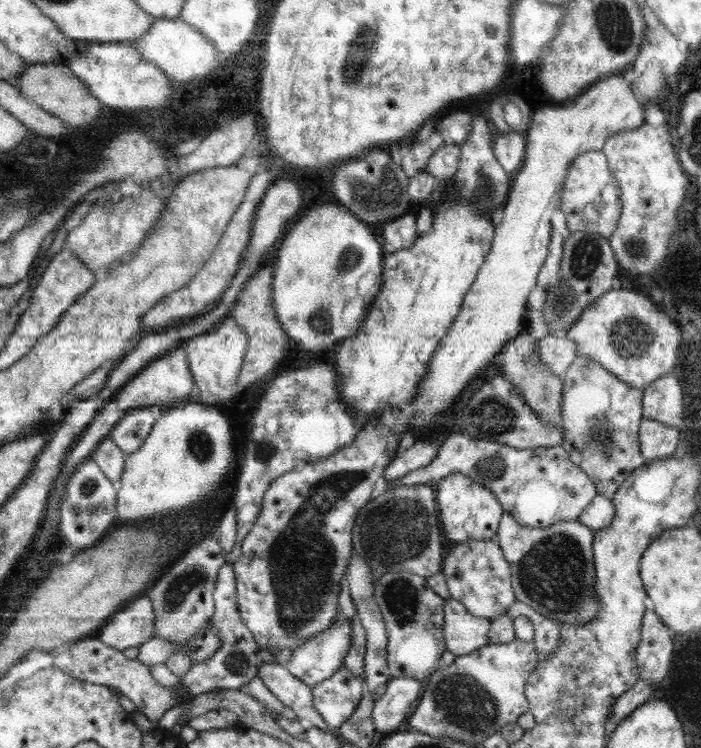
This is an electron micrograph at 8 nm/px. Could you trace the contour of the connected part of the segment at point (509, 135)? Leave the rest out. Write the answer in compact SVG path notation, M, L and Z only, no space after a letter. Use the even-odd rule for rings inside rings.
M494 132L494 157L502 169L512 177L522 167L526 150L525 142L525 135L518 132Z

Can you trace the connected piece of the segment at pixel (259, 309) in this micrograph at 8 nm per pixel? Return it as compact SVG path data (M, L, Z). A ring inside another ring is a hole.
M262 268L258 274L253 275L238 295L235 306L230 313L236 323L246 331L248 344L246 354L241 366L238 386L250 386L256 380L261 380L282 359L284 344L289 335L278 321L275 306L272 300L272 268Z

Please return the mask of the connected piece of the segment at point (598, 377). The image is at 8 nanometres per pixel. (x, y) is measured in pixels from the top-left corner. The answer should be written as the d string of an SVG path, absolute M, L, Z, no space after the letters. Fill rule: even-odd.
M588 355L576 357L575 361L568 366L566 372L560 377L564 388L562 390L562 430L564 430L564 442L562 447L566 449L570 459L582 467L582 471L594 481L597 494L613 497L618 487L626 481L626 478L648 462L642 456L638 432L643 419L642 400L643 389L630 387L628 383L618 379L612 371L602 367L602 364Z

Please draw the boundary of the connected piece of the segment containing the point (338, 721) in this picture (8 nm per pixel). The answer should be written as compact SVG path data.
M341 667L333 676L311 689L314 709L333 731L350 718L361 702L362 679Z

